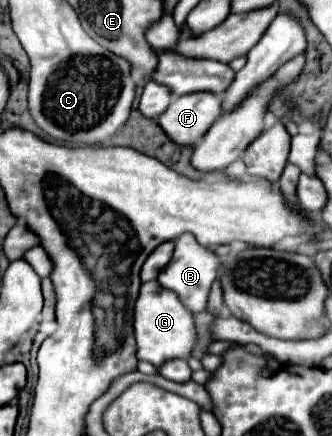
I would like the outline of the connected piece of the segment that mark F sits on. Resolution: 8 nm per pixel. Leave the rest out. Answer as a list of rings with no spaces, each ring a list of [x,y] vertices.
[[[187,93],[183,97],[175,97],[157,123],[175,143],[193,145],[221,117],[221,113],[221,99],[213,93]]]

